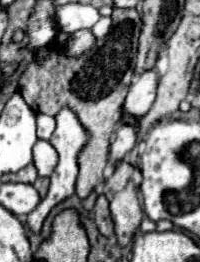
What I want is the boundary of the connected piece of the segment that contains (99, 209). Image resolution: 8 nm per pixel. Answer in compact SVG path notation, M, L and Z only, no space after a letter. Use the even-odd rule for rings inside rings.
M99 195L95 201L93 219L95 219L95 225L103 237L113 237L113 219L111 219L109 203L107 203L105 195Z

